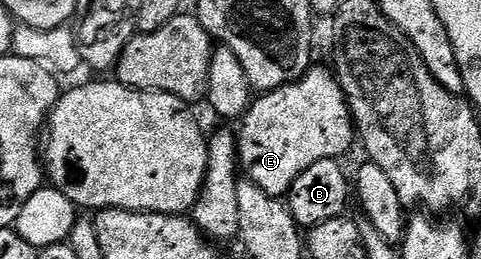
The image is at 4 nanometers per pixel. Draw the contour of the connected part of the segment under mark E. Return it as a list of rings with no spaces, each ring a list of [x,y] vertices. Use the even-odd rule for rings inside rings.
[[[310,66],[308,73],[278,91],[264,92],[254,98],[237,135],[237,158],[244,178],[259,185],[263,193],[288,196],[293,182],[315,161],[340,160],[355,147],[355,124],[349,114],[349,102],[334,72]]]

